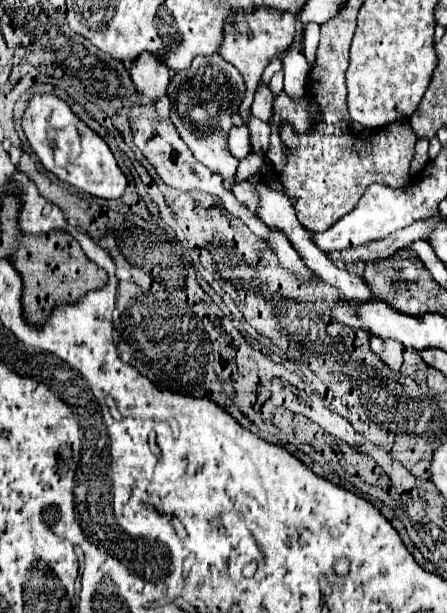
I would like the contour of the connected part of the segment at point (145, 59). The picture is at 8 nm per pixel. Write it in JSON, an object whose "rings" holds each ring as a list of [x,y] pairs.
{"rings":[[[142,54],[138,60],[132,62],[130,76],[136,84],[136,90],[146,96],[146,100],[158,102],[166,96],[170,84],[170,70],[166,68],[166,64],[162,64],[162,60],[150,54]]]}

